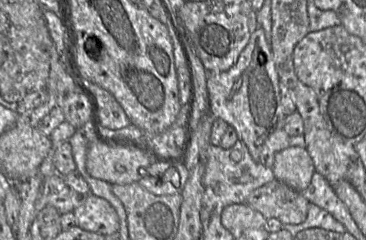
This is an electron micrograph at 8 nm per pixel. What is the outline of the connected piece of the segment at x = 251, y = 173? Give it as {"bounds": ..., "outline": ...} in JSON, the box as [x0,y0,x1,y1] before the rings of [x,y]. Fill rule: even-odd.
{"bounds":[200,140,275,220],"outline":[[[238,140],[230,149],[223,149],[220,146],[210,145],[207,150],[207,159],[203,175],[204,192],[201,199],[200,220],[204,211],[204,207],[205,212],[209,212],[210,218],[210,213],[214,214],[214,212],[217,212],[219,205],[222,207],[225,206],[225,204],[228,206],[231,204],[246,203],[249,194],[253,190],[273,181],[274,179],[275,177],[271,168],[266,168],[265,166],[254,162],[243,142]],[[232,150],[238,150],[241,153],[241,159],[239,161],[234,161],[230,158],[230,153]]]}

